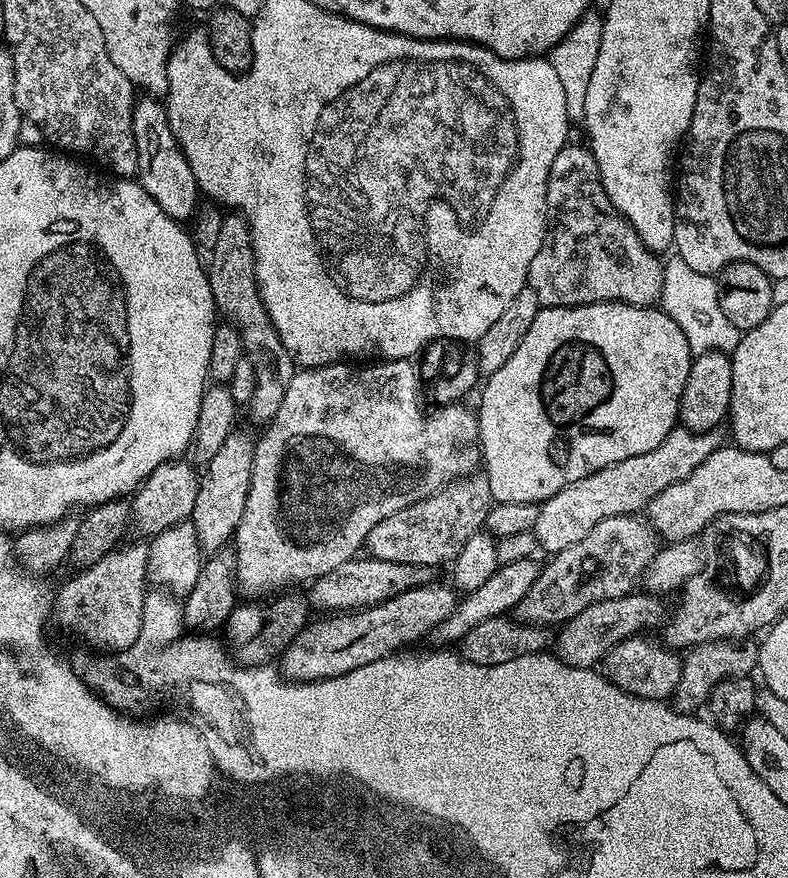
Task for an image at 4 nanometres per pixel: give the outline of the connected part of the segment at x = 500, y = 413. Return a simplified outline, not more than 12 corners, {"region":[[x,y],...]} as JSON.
{"region":[[656,306],[541,307],[480,396],[497,504],[543,504],[680,419]]}

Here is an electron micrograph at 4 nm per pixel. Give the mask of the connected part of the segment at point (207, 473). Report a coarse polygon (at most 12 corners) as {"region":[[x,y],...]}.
{"region":[[233,430],[199,473],[190,521],[205,553],[235,537],[256,440]]}

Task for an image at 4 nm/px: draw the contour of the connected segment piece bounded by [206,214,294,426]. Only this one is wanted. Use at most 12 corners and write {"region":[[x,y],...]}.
{"region":[[221,219],[206,271],[254,366],[246,411],[267,425],[294,371],[260,297],[252,235]]}

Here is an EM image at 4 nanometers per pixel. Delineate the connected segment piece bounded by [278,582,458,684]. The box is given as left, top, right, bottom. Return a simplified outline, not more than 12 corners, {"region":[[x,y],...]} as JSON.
{"region":[[440,583],[313,619],[283,679],[334,678],[427,637],[454,614]]}

